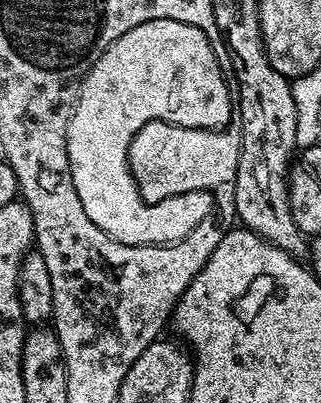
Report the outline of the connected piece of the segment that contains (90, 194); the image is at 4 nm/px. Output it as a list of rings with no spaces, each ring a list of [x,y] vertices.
[[[153,19],[152,21],[144,21],[144,25],[136,25],[132,29],[128,29],[128,33],[121,35],[91,65],[90,72],[82,78],[78,89],[78,98],[74,100],[74,111],[70,114],[70,124],[66,126],[66,148],[68,149],[68,161],[72,173],[72,185],[76,189],[76,197],[80,197],[80,205],[84,205],[84,213],[88,213],[92,225],[104,229],[104,233],[108,233],[108,237],[112,237],[121,243],[127,243],[133,247],[156,247],[168,243],[179,243],[182,239],[186,239],[188,233],[192,233],[192,229],[196,229],[196,225],[200,225],[200,221],[204,221],[204,217],[211,215],[214,211],[214,199],[209,191],[181,193],[180,196],[169,196],[160,200],[159,203],[146,203],[142,200],[137,185],[134,183],[133,173],[130,171],[129,145],[142,126],[149,122],[155,122],[157,119],[162,122],[173,123],[176,126],[195,127],[200,130],[225,128],[231,122],[236,111],[236,103],[229,97],[226,79],[227,76],[220,69],[218,58],[208,41],[208,37],[204,37],[204,33],[200,29],[196,29],[196,25],[188,25],[184,21],[176,21],[175,19]]]

